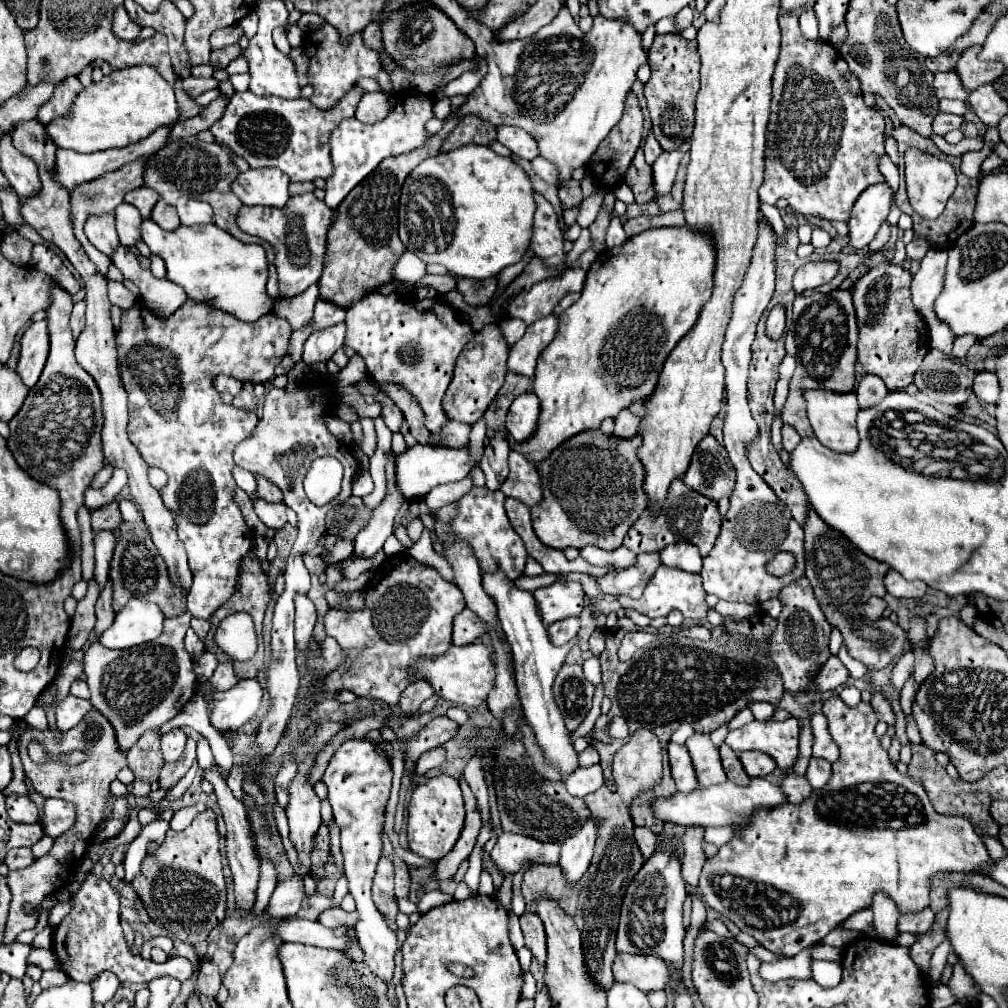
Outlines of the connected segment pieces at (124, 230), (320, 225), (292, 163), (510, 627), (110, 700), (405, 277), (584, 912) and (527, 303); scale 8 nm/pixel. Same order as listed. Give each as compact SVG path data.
M121 202L115 210L115 224L117 224L117 234L123 246L133 246L141 234L139 234L139 224L141 224L141 214L137 208L133 208L127 202Z
M299 194L291 196L283 208L241 206L237 214L237 226L247 234L267 240L273 246L275 268L279 274L279 296L297 296L315 284L321 276L327 228L331 218L333 210L315 194Z
M353 88L333 108L319 110L303 98L283 100L279 96L255 96L247 90L229 100L223 116L211 126L211 132L219 142L235 148L235 152L243 156L251 168L275 166L293 182L327 178L333 172L327 136L335 122L343 116L353 116L361 94L363 92L359 88Z
M501 570L481 572L481 580L483 580L485 592L497 604L501 628L503 628L505 638L511 644L511 650L515 656L513 658L515 660L515 678L517 678L525 718L531 724L531 728L535 730L539 746L547 752L547 760L551 760L555 766L559 766L563 776L567 776L579 768L579 762L577 762L577 752L573 750L573 744L569 742L569 730L563 724L563 716L559 712L559 706L553 700L551 686L553 686L553 680L555 680L559 668L565 662L565 656L575 645L575 638L562 648L553 646L547 640L547 632L541 622L541 616L537 614L537 606L535 606L531 592L517 588L515 580L511 580L505 572L501 572Z
M185 612L177 618L167 618L163 634L153 642L153 646L141 644L141 646L127 648L127 650L107 650L99 642L93 642L89 646L89 650L85 652L85 658L83 658L85 670L83 672L87 678L89 690L91 690L91 704L95 708L99 708L103 712L103 716L107 716L107 720L111 720L115 734L119 736L119 746L123 750L129 750L143 732L159 730L165 722L175 718L181 712L181 708L189 702L189 698L193 696L193 684L195 684L193 660L183 646L183 638L189 628L189 620L191 620L189 612Z
M405 252L393 268L393 276L401 282L415 282L415 278L425 276L427 266L411 252Z
M601 786L597 792L585 796L585 804L595 816L601 818L599 840L595 844L595 856L591 860L589 870L583 874L579 882L569 884L559 864L535 864L523 876L523 896L525 902L531 906L535 892L549 894L561 904L565 912L573 916L581 932L587 972L591 974L593 982L599 988L609 990L611 984L615 982L611 974L611 962L617 956L615 938L617 938L617 922L619 922L623 892L627 890L627 884L631 884L633 876L639 872L645 860L633 838L633 824L629 816L631 802L627 802L625 796L619 796L619 792L611 792L607 786Z
M567 268L561 276L543 280L529 292L515 296L507 306L507 314L525 320L525 324L533 324L535 320L549 316L563 296L569 292L581 292L583 282L585 272L581 268Z

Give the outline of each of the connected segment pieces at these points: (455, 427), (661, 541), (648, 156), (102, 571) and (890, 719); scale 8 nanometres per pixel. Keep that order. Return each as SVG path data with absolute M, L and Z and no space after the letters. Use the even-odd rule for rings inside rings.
M447 422L447 428L443 430L443 440L437 440L439 436L431 436L433 446L451 446L451 448L465 448L469 444L471 424L463 422Z
M675 480L675 484L671 484L671 492L667 496L667 504L663 506L661 516L655 520L639 516L639 520L627 532L623 546L627 546L635 554L643 554L643 552L659 552L671 542L689 542L699 548L701 556L707 556L719 536L719 528L721 528L721 518L717 504L707 500L705 496L697 496L697 492L687 488L683 480Z
M649 132L649 136L647 136L647 140L645 140L645 144L643 144L643 150L645 150L645 160L647 160L647 164L653 164L659 156L661 156L661 146L659 146L659 142L653 138L653 134Z
M99 532L95 534L95 578L99 582L99 586L103 588L105 580L107 580L107 570L109 570L109 562L115 550L115 534L113 532Z
M883 692L873 694L871 706L873 706L875 714L877 714L877 720L885 722L887 726L895 726L895 714L893 714L893 710L891 710L891 702L887 700L887 696L885 696Z

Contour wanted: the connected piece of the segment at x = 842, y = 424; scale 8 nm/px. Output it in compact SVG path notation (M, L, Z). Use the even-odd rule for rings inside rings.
M807 390L807 416L815 436L821 440L823 446L835 452L853 452L859 446L859 434L855 426L855 418L859 412L857 394L855 392L829 392L829 390Z

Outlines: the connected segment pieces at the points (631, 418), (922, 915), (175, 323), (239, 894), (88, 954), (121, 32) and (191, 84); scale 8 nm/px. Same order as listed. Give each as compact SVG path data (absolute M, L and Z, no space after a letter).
M623 410L617 414L615 418L615 430L613 430L613 436L619 436L623 440L629 440L637 434L637 428L639 428L639 416Z
M923 908L919 912L899 912L899 922L897 928L899 932L927 932L927 928L931 928L933 922L933 912L929 908Z
M137 298L129 310L121 312L117 356L119 374L129 394L129 440L137 446L143 460L167 472L169 482L161 488L161 498L175 516L179 538L187 548L189 566L193 572L193 584L189 588L189 612L195 618L208 620L233 594L233 586L239 574L241 558L253 546L253 530L245 524L243 514L233 500L233 450L239 442L253 436L259 418L255 412L237 410L225 406L219 392L213 386L215 376L225 374L243 382L267 382L273 376L273 368L287 354L291 326L277 318L275 314L265 314L257 322L241 322L233 314L219 308L211 308L205 302L187 302L171 314L167 320L157 318L145 304Z
M203 770L203 778L209 780L215 788L215 796L217 796L217 804L221 808L223 820L227 824L227 836L225 836L225 856L229 862L229 868L233 872L233 882L235 882L235 898L237 904L245 910L249 910L255 904L255 890L257 890L257 880L259 880L259 860L255 856L255 848L253 848L253 838L251 838L251 826L245 814L245 806L241 804L241 800L237 800L225 778L217 772L217 770Z
M89 876L81 884L79 892L73 896L71 912L55 928L53 954L59 960L59 966L67 972L67 976L77 982L91 982L99 972L105 970L113 972L121 980L121 984L125 982L147 984L149 980L159 976L175 976L177 980L185 982L187 978L193 976L193 964L187 958L175 956L163 964L145 960L129 950L121 934L123 930L119 924L119 890L107 884L107 880L103 878Z
M117 6L117 8L115 8L115 20L113 20L113 32L115 32L115 36L119 36L119 38L133 40L133 38L139 36L141 26L135 24L135 22L129 18L129 14L127 14L127 10L125 10L123 6Z
M193 76L183 78L181 84L185 86L185 92L187 92L191 98L197 98L197 96L201 96L203 92L207 92L207 90L219 86L219 82L217 82L215 78L193 78Z

